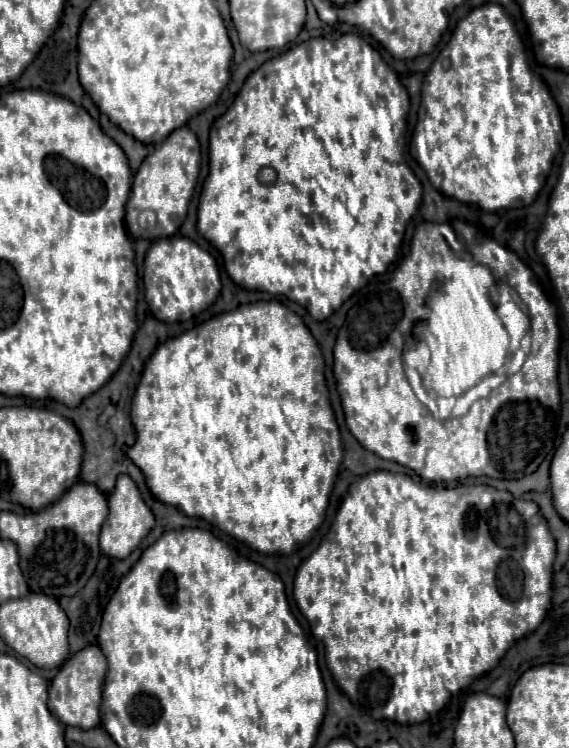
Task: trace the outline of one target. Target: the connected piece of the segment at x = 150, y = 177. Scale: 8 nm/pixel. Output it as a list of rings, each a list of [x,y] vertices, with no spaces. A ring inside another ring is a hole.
[[[188,126],[176,128],[164,142],[160,142],[154,148],[154,154],[148,156],[142,164],[142,168],[136,172],[134,182],[132,182],[132,192],[130,200],[126,204],[126,226],[128,232],[134,238],[166,238],[178,232],[180,224],[186,218],[188,202],[192,198],[196,180],[200,172],[200,144],[196,134]],[[134,210],[152,210],[156,214],[156,224],[154,226],[142,226],[140,214]]]

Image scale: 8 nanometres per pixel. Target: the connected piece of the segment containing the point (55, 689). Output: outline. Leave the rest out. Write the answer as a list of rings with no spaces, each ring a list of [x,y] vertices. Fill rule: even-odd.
[[[98,644],[84,646],[80,652],[70,656],[60,672],[54,676],[50,684],[50,698],[48,708],[50,712],[66,726],[78,726],[78,728],[94,728],[100,724],[100,698],[102,698],[102,682],[106,676],[106,658]]]

